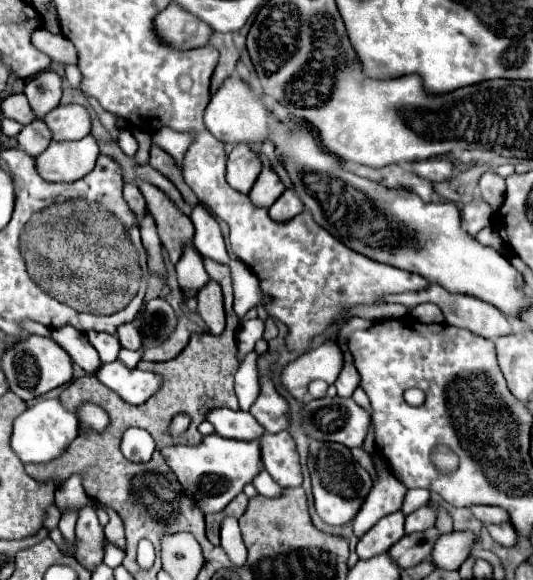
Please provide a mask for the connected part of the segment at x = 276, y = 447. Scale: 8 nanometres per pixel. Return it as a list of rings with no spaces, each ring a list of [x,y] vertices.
[[[281,431],[281,433],[275,433],[275,435],[265,433],[259,441],[261,441],[265,471],[283,487],[299,487],[303,483],[303,475],[301,475],[301,465],[299,465],[299,453],[297,453],[295,441],[289,435],[289,431]]]

